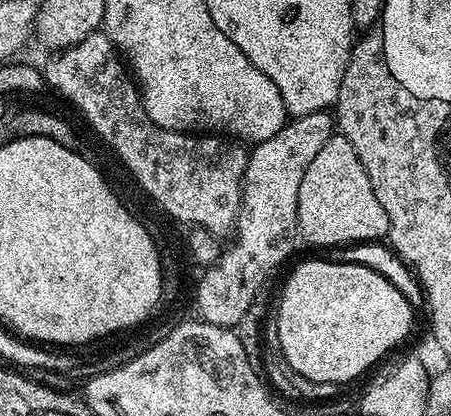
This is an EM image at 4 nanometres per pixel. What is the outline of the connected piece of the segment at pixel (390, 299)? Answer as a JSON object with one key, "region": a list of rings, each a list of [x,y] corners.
{"region":[[[347,260],[304,262],[294,267],[292,275],[284,282],[280,307],[274,311],[278,344],[290,368],[294,368],[298,376],[306,376],[306,380],[337,384],[352,382],[359,374],[367,375],[381,359],[391,355],[391,350],[411,332],[412,314],[414,307],[406,304],[406,296],[402,296],[402,292],[390,284],[390,280],[369,266]]]}

